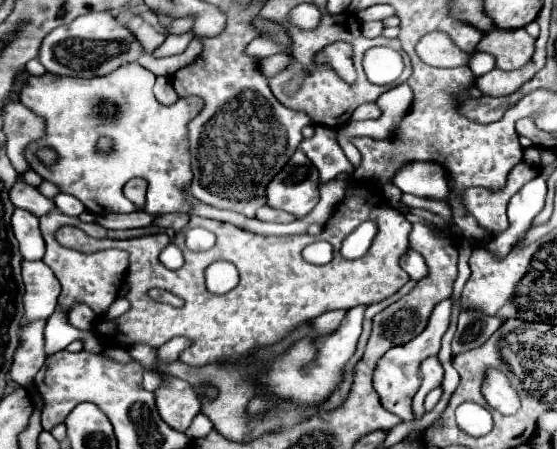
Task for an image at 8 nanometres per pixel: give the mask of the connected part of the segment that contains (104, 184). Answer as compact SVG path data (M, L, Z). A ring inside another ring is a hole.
M138 63L120 65L112 73L92 77L92 79L58 77L58 75L50 75L50 73L44 73L38 77L28 75L18 93L18 101L46 121L44 137L38 141L32 141L24 151L24 157L30 165L30 169L34 169L42 179L52 181L62 193L68 193L68 195L80 199L84 203L84 207L88 207L88 211L94 215L104 215L108 211L110 213L136 211L134 203L130 203L122 193L122 187L132 177L142 177L148 181L148 193L146 193L146 205L144 205L146 213L158 213L158 215L176 213L176 211L190 213L190 207L182 193L188 189L188 185L192 181L190 155L188 155L188 147L186 147L186 123L194 115L198 115L198 111L202 109L202 99L186 97L186 99L178 99L174 105L166 107L156 101L156 97L152 93L152 83L154 83L154 75L150 71L146 71L144 67L140 67ZM100 137L112 139L112 143L114 143L112 153L102 155L96 151L96 139L100 139ZM40 147L56 149L58 163L54 167L44 167L40 163L40 159L36 157L36 151Z

